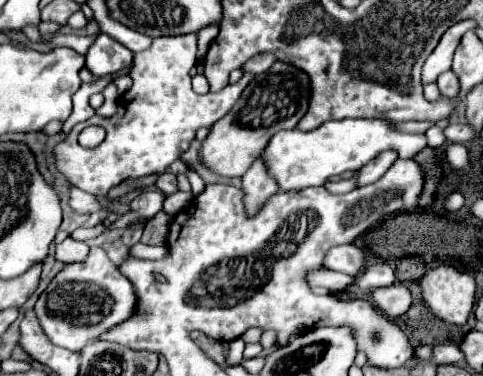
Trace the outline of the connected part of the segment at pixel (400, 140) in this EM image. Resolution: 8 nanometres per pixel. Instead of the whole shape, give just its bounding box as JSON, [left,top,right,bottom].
[259,120,427,190]

